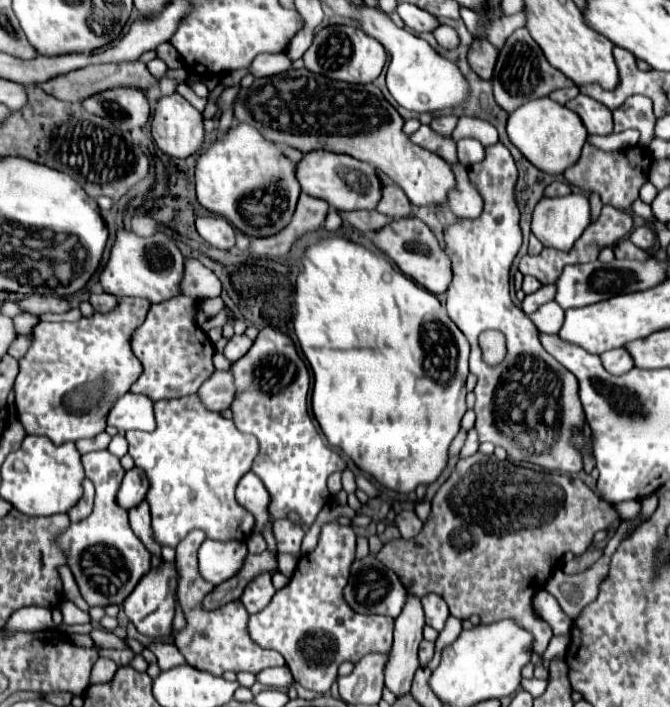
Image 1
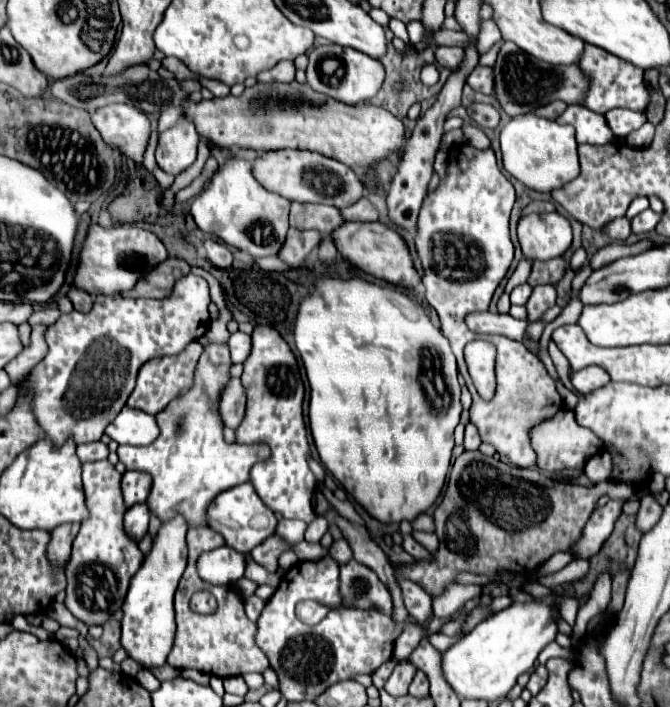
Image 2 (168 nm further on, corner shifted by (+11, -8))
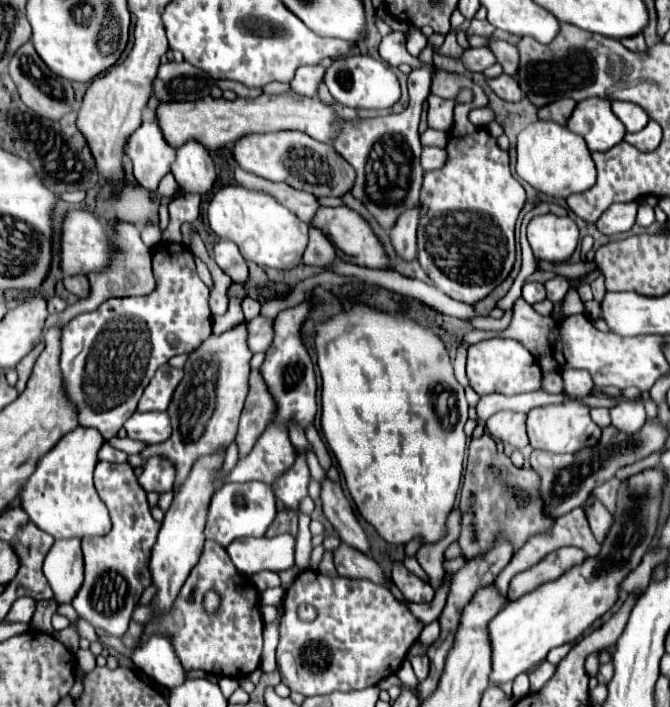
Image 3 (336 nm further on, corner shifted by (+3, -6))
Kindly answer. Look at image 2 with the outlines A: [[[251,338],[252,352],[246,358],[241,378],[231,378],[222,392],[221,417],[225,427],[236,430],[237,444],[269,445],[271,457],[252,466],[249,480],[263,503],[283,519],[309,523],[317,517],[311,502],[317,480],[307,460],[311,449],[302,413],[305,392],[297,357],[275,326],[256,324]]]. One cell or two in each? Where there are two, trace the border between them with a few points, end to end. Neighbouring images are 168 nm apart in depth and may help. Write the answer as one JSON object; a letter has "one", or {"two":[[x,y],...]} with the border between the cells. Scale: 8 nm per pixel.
{"A":{"two":[[241,378],[240,382],[245,392],[246,403],[244,416],[236,430]]}}

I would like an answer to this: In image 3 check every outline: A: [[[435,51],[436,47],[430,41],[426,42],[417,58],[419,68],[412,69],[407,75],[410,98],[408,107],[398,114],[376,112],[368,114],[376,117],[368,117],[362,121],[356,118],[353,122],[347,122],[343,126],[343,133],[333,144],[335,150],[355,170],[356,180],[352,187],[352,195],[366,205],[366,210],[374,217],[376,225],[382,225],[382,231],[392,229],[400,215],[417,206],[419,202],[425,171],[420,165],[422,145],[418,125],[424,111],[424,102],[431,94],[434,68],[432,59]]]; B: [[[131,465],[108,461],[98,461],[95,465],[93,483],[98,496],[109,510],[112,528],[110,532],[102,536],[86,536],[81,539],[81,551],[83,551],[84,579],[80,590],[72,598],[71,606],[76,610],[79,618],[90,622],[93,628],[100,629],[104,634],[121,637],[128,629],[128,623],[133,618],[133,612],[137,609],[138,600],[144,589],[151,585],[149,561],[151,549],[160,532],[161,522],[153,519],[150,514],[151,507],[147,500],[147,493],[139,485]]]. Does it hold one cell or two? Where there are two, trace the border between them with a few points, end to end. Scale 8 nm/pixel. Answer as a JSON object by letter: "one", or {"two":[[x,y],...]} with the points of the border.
{"A":"one","B":"one"}

